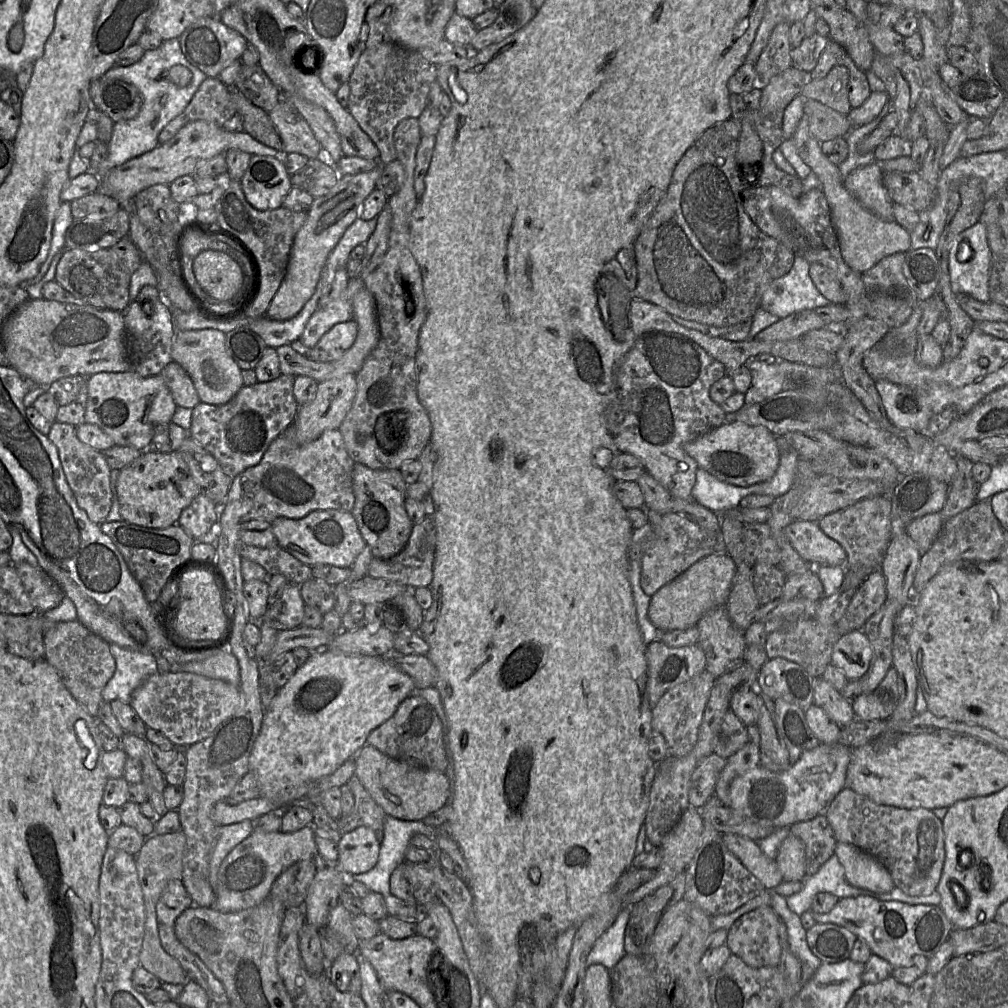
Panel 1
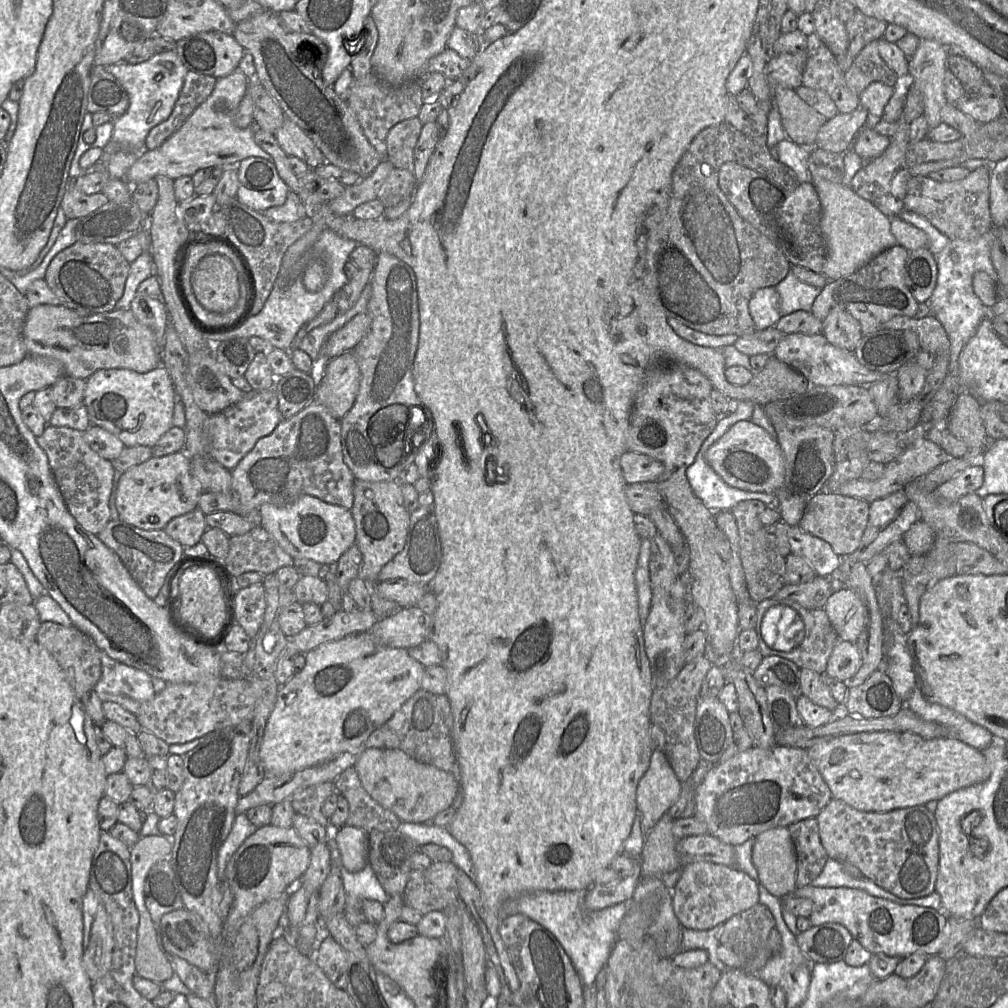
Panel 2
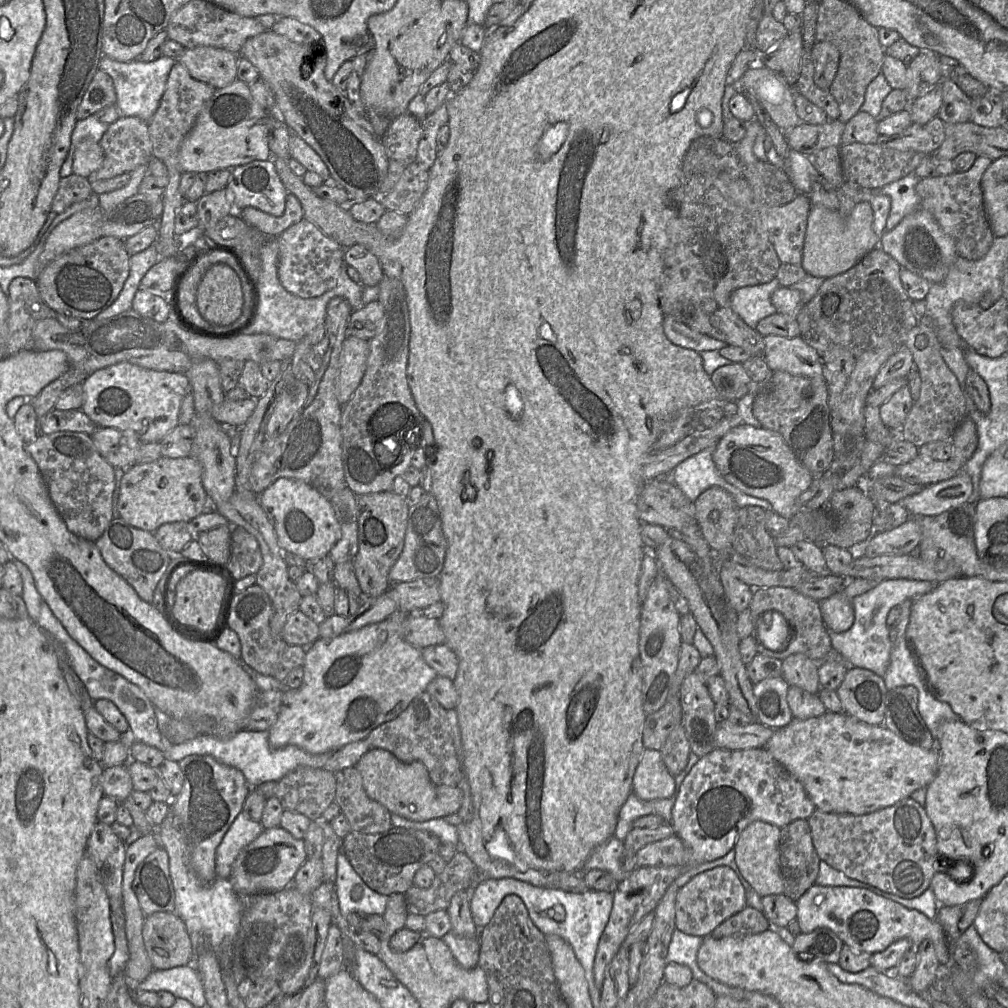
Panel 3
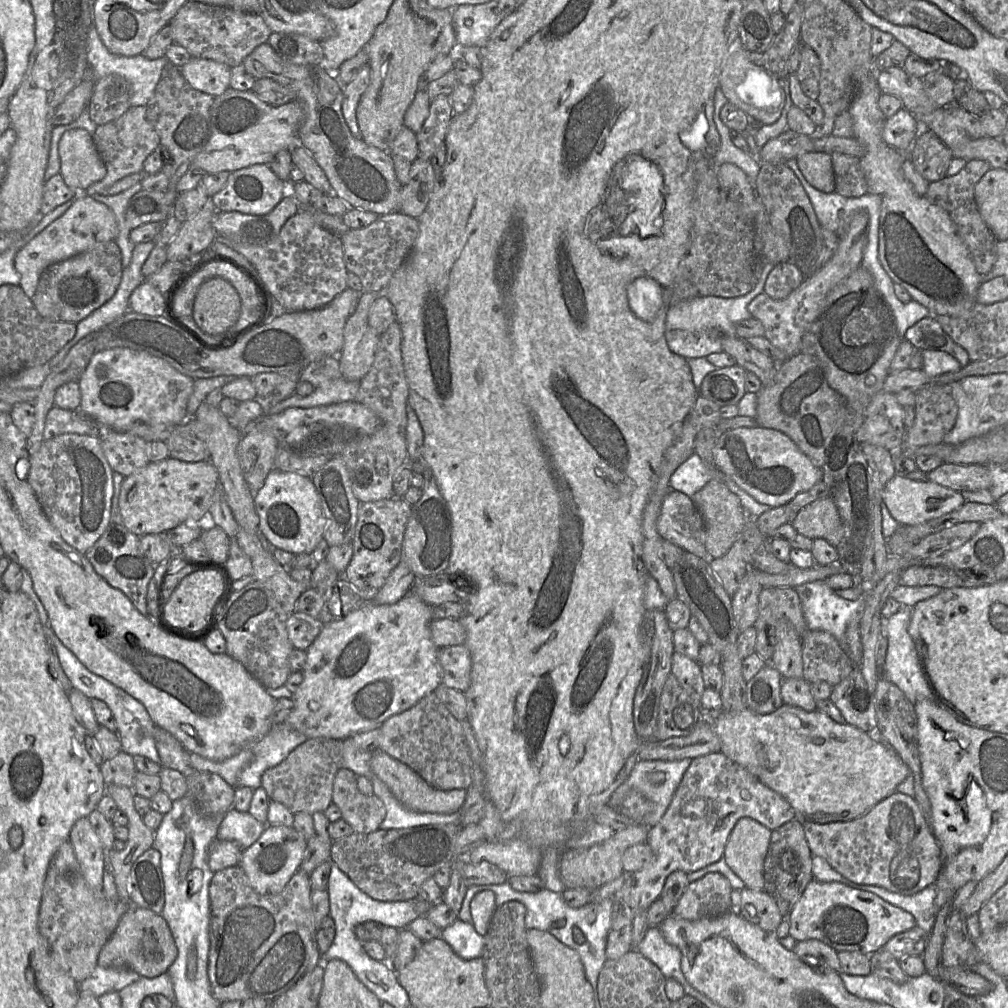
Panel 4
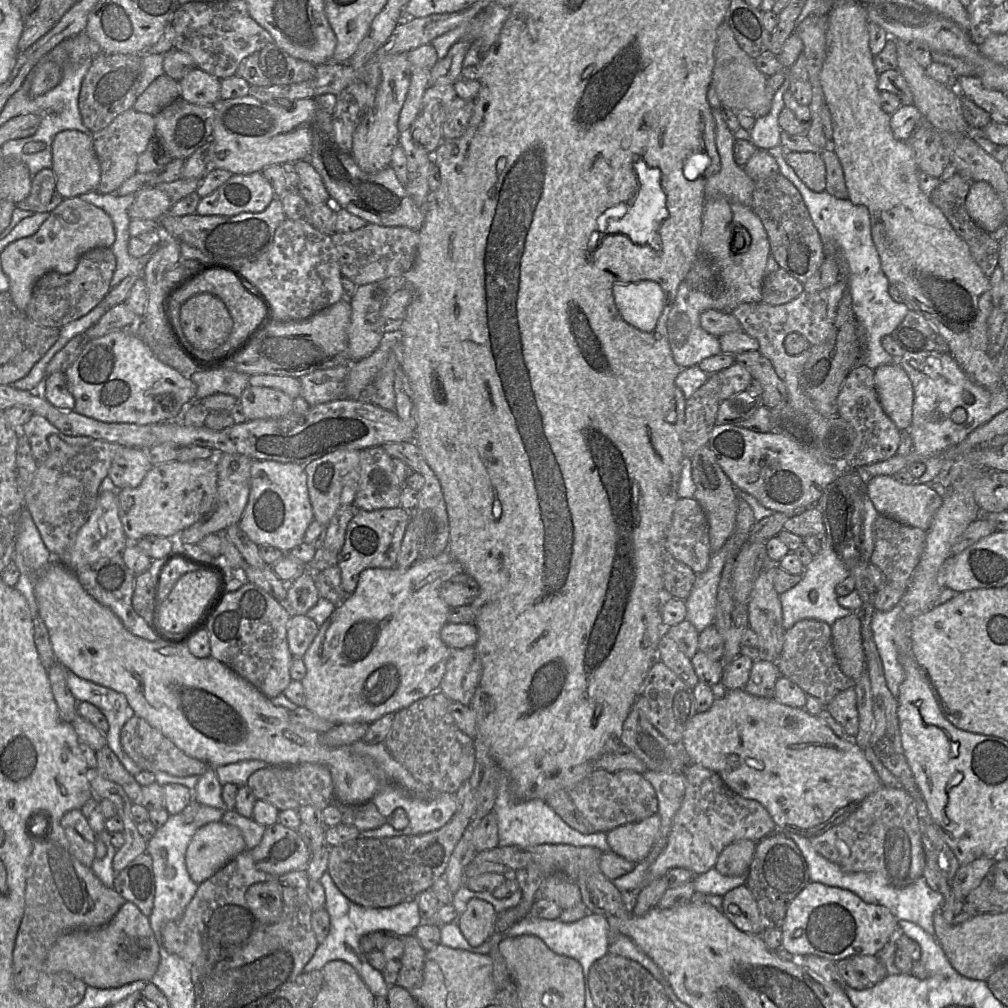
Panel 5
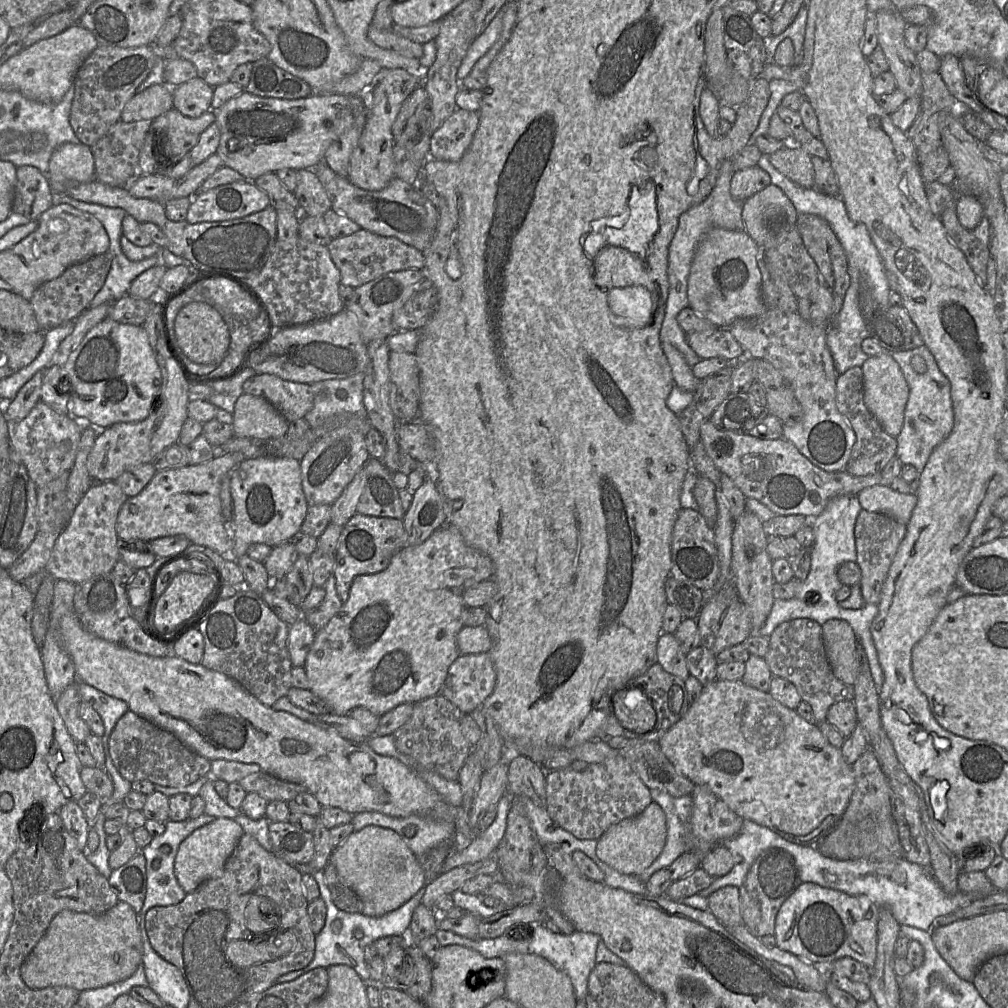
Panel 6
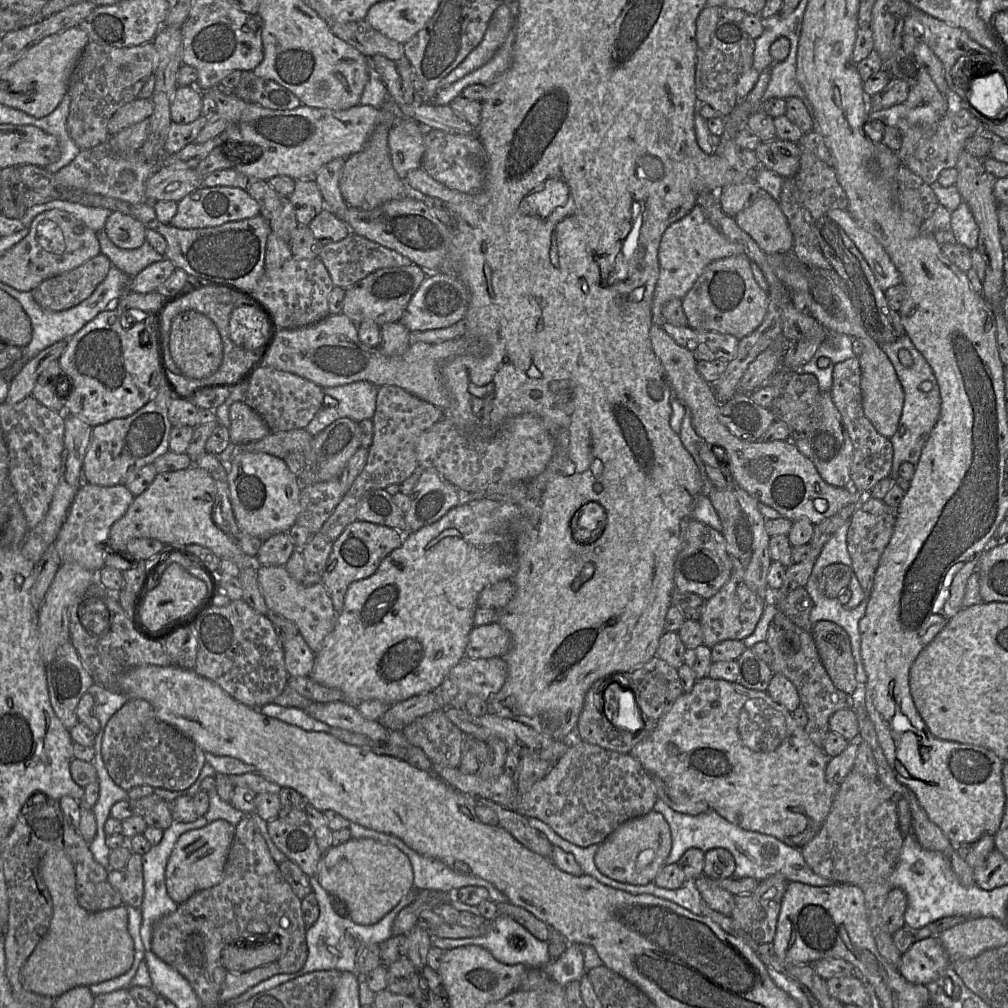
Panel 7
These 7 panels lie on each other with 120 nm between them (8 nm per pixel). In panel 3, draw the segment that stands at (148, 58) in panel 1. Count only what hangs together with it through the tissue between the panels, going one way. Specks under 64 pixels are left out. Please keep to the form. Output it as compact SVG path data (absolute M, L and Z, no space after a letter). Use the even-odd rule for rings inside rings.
M102 55L98 69L107 73L113 79L117 96L116 106L120 117L134 116L149 123L160 104L169 72L176 61L171 57L162 55L150 62L144 62L140 59L119 62Z

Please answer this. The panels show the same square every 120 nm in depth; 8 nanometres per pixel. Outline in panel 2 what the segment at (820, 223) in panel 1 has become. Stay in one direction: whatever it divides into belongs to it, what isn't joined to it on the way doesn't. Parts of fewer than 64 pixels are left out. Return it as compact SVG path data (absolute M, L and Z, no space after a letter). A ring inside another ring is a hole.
M726 162L719 169L718 183L737 212L769 238L791 265L823 273L827 247L820 229L821 203L812 182L801 183L794 192L784 192L764 175L735 162ZM835 305L823 321L822 334L832 345L849 351L864 337L859 321L840 305Z

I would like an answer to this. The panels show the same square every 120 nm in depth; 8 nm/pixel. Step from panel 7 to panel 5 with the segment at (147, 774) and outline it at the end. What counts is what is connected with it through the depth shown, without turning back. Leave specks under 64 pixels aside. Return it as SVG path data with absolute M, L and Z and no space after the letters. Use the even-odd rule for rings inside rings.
M139 716L130 718L121 729L120 742L122 749L140 770L152 773L166 773L177 777L202 775L212 768L203 761L187 755L173 741L151 726Z

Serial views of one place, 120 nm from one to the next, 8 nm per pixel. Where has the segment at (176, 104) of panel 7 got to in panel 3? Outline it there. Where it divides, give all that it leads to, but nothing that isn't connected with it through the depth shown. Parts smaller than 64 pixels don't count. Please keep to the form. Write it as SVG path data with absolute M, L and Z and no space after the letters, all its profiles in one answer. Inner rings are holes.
M210 46L186 48L179 61L191 77L215 89L224 88L237 78L239 54Z

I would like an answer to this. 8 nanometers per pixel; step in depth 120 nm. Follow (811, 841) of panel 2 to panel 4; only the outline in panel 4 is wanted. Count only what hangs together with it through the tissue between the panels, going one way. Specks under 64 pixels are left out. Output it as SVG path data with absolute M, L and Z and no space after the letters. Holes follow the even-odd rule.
M793 819L772 831L764 861L764 889L776 902L781 915L786 918L813 880L812 852L807 843L803 823Z

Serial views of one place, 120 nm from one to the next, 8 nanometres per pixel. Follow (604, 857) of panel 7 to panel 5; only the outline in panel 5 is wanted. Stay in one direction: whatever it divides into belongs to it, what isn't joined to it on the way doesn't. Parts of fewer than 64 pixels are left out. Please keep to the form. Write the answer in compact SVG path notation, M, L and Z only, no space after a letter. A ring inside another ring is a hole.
M658 813L639 822L628 823L607 832L610 850L633 863L645 859L655 844L660 832L661 819Z

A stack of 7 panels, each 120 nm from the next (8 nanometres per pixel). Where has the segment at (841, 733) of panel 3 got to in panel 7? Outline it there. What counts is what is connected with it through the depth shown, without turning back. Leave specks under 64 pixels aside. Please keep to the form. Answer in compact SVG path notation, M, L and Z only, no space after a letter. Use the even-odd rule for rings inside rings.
M710 677L698 679L690 692L683 693L671 709L659 719L652 733L633 747L630 755L639 761L650 775L658 776L671 787L680 787L689 796L705 801L710 809L734 825L748 831L774 836L788 846L799 850L820 831L839 789L839 785L831 784L825 778L825 770L830 757L827 756L823 748L816 746L810 740L804 727L799 726L792 714L782 705L776 703L767 691L758 691L747 688L738 682Z

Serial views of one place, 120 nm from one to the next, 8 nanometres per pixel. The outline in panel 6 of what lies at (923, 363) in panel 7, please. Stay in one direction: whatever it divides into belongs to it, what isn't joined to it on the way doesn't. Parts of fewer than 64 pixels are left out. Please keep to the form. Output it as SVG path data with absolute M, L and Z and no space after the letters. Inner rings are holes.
M925 346L911 350L890 352L899 364L909 386L909 398L905 407L901 432L896 436L896 457L903 465L914 466L918 473L924 469L933 450L951 433L954 426L954 410L951 399L950 382L939 369L931 351ZM919 356L924 360L926 371L916 373L911 366L911 359Z

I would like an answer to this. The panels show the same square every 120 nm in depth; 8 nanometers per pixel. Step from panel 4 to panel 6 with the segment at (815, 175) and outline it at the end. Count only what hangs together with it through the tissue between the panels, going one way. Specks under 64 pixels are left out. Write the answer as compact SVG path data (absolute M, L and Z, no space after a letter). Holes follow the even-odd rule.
M792 142L769 155L769 161L776 170L804 188L815 188L811 158L799 145Z

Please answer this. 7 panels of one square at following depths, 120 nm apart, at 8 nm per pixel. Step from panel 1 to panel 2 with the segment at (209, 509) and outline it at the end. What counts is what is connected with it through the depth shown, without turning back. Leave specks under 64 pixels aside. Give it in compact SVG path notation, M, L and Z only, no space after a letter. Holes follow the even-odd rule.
M200 508L171 520L164 531L184 547L191 547L201 542L203 533L207 530L206 515Z

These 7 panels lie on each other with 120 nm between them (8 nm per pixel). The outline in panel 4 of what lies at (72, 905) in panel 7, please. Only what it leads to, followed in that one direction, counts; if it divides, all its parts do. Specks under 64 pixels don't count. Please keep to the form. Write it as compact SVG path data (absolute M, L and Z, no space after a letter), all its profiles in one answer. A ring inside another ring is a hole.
M129 904L115 931L103 946L98 957L98 965L127 967L140 976L154 978L166 973L177 955L174 937L164 917L149 909Z

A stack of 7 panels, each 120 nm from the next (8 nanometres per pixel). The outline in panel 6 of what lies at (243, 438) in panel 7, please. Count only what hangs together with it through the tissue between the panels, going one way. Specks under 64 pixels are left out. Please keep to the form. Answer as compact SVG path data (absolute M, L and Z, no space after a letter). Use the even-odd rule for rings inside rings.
M243 393L233 412L234 436L241 438L283 438L289 422L266 399Z

